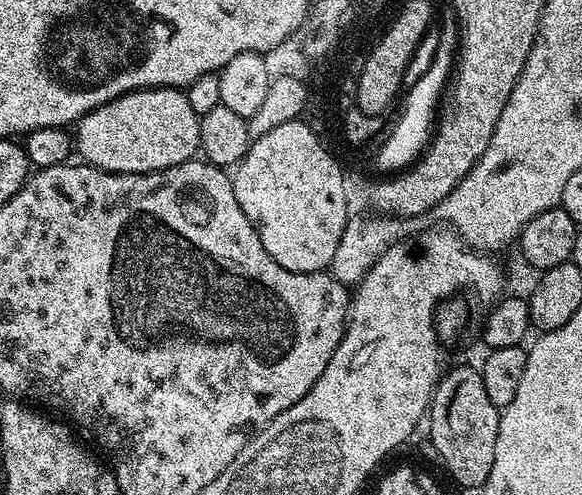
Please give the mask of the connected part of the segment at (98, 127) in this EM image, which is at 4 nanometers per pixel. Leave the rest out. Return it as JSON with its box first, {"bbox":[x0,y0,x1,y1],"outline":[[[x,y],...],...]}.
{"bbox":[76,86,199,174],"outline":[[[155,86],[152,90],[133,90],[78,119],[76,154],[85,165],[113,174],[147,174],[172,168],[199,153],[199,117],[181,89]]]}

